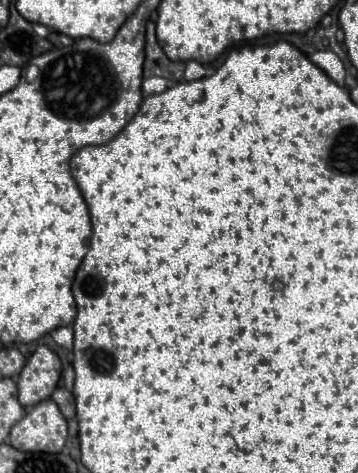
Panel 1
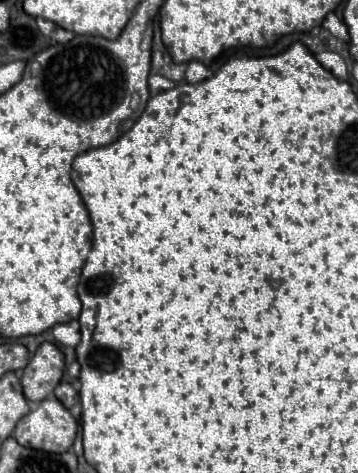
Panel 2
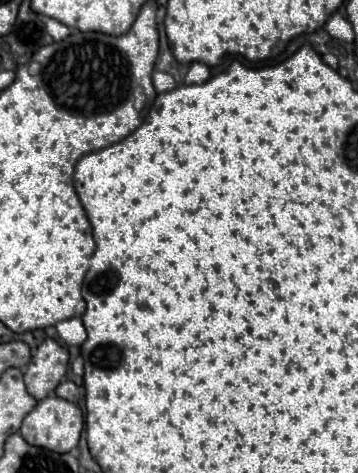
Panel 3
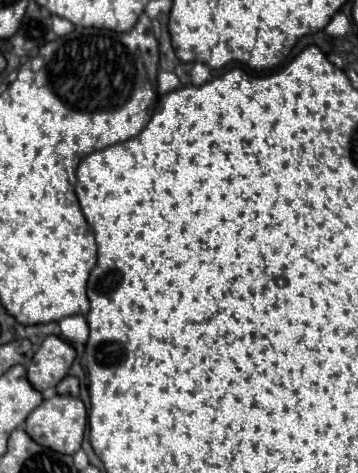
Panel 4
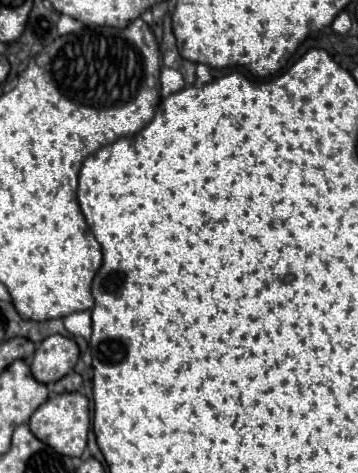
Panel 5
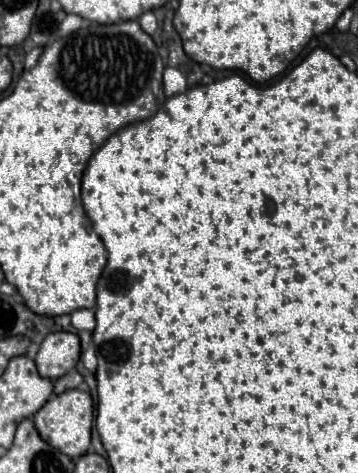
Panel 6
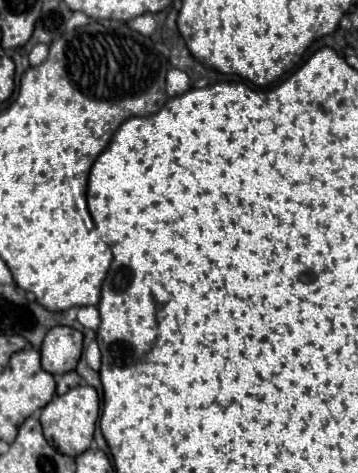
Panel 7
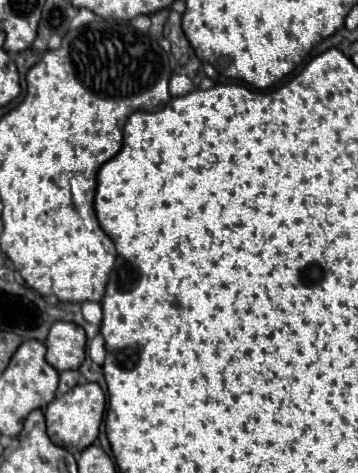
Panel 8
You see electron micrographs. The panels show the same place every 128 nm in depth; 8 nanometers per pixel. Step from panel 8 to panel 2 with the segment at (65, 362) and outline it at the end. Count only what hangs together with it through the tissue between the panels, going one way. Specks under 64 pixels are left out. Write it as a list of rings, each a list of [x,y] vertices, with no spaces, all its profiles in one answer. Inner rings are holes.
[[[44,342],[22,374],[24,396],[30,402],[40,402],[52,396],[64,374],[64,354],[52,342]]]

